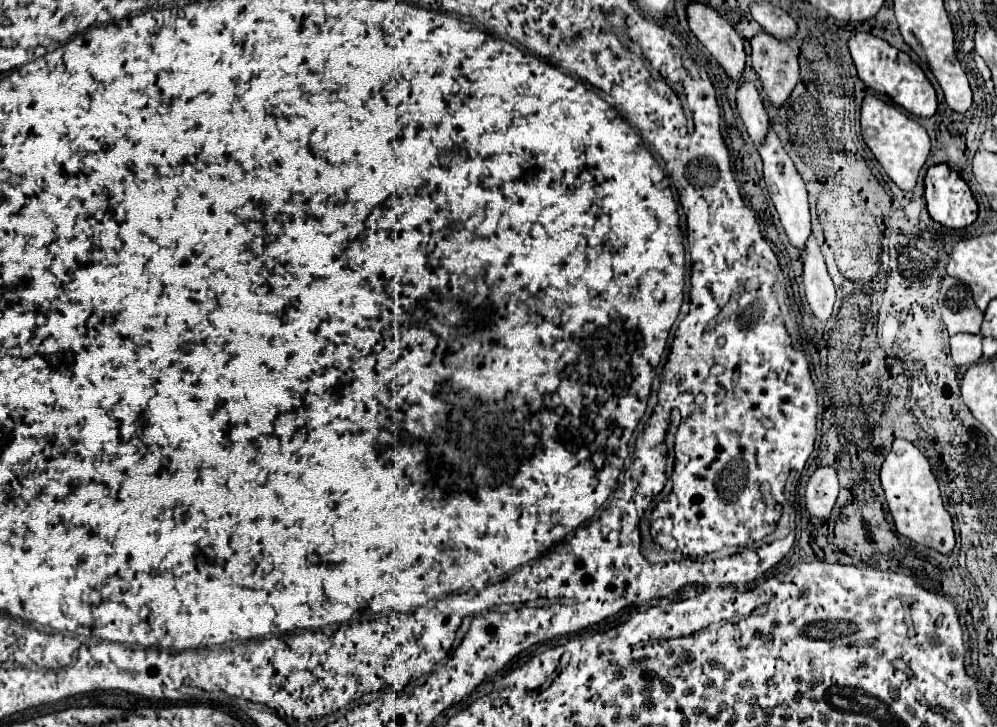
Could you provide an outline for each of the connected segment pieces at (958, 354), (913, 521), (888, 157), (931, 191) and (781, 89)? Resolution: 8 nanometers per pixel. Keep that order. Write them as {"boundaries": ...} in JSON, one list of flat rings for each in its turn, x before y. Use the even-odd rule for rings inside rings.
{"boundaries":[[[957,333,949,337,949,353,955,365,973,365,981,359,981,335]],[[897,439,893,443,893,449,881,467,881,485,897,533,945,555,953,551,955,533,953,533,951,515,943,507,941,491,927,457,911,441]],[[867,95,861,105,861,135,879,165,885,169,889,179,901,189,911,191,915,187,919,169,925,165,927,155,931,151,931,141,927,131,907,117,901,109,885,103,877,95]],[[949,165,929,167,923,189,933,221,951,229,963,229,977,219,977,201,969,185]],[[759,31,751,39,753,69,761,77,763,89,775,107,781,107,799,81,797,55,787,41,767,31]]]}

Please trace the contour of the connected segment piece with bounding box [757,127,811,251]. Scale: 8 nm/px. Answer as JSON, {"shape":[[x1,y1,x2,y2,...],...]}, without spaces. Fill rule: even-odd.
{"shape":[[769,127,769,135,765,135,763,143,757,147,761,159,763,159,763,173,765,173,765,183,771,195,771,201,779,213,781,225,789,237,789,241,803,251,807,237,811,235,811,221,809,221,809,201,807,201,807,189,805,183,801,179,801,175,797,173,791,157,785,153,777,133,773,131,773,127]]}

